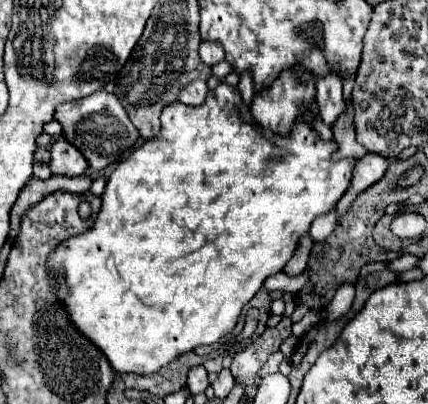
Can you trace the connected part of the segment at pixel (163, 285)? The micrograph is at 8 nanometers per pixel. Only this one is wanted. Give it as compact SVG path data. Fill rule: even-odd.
M219 83L215 91L209 91L207 101L203 105L191 107L183 105L179 101L167 105L161 113L161 131L153 139L145 141L141 147L137 147L125 161L121 161L115 171L111 173L105 193L103 193L103 205L97 215L97 221L93 229L85 231L83 235L71 237L63 241L49 257L49 269L53 273L61 273L63 285L57 287L57 297L63 305L67 305L71 321L77 325L77 329L91 339L109 359L113 371L117 373L137 373L137 375L149 375L157 369L165 367L169 361L177 359L181 353L193 351L197 345L211 345L219 341L223 335L231 333L243 305L251 301L251 297L263 287L263 281L269 275L279 273L285 263L293 257L301 237L309 233L309 227L315 217L329 213L337 201L343 197L343 193L349 189L355 159L331 159L331 155L337 151L337 143L325 141L319 137L319 133L303 121L303 107L301 113L287 137L279 137L275 133L263 131L259 127L249 111L249 105L243 103L241 93L237 87Z

